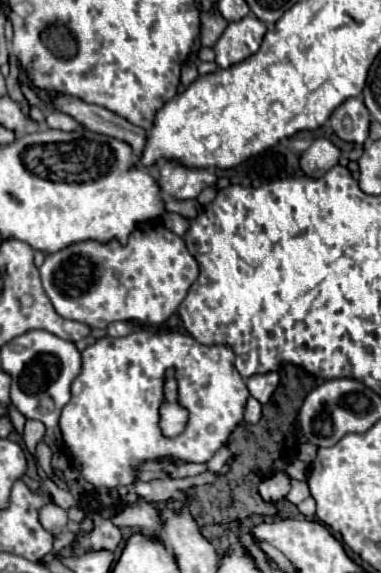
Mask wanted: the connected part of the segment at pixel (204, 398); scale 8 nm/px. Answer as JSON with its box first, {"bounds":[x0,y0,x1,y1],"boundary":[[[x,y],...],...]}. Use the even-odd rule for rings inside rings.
{"bounds":[59,329,249,513],"boundary":[[[141,329],[119,339],[103,337],[95,345],[87,347],[81,355],[83,355],[83,367],[71,385],[71,401],[63,407],[59,425],[61,425],[63,441],[67,445],[67,453],[71,455],[73,463],[81,469],[85,481],[97,487],[97,491],[91,491],[81,501],[85,513],[97,513],[97,511],[103,513],[105,509],[95,501],[95,495],[111,493],[111,489],[119,485],[131,485],[137,475],[135,465],[141,461],[151,461],[163,455],[171,455],[195,463],[209,461],[213,453],[227,443],[237,423],[243,421],[243,409],[249,397],[249,389],[233,367],[235,353],[229,347],[207,347],[195,341],[191,335],[183,335],[183,333],[167,333],[167,331],[153,333],[149,329]],[[169,367],[177,369],[179,401],[189,411],[187,429],[175,439],[163,437],[157,425],[159,407],[165,401],[163,377]]]}

